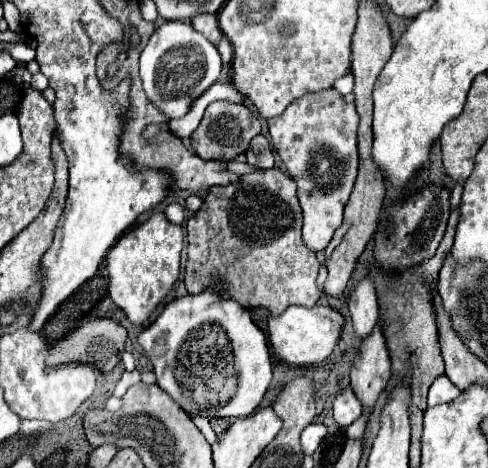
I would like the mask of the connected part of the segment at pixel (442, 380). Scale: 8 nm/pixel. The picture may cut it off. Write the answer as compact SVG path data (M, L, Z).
M446 374L438 376L434 380L434 384L430 386L430 392L428 392L428 408L434 408L438 404L444 404L444 402L450 402L454 400L456 396L460 394L460 390L448 380Z

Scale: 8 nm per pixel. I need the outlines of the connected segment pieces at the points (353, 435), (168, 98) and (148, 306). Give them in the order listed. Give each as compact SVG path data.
M358 418L354 424L346 428L346 438L348 440L360 440L364 436L364 418Z
M164 22L158 26L140 54L140 78L148 102L156 104L168 120L188 114L194 100L218 82L220 66L218 50L186 22Z
M154 212L146 222L130 228L106 254L108 268L108 294L118 308L124 310L128 320L136 326L144 324L152 310L164 300L180 274L182 228L166 220L162 212Z

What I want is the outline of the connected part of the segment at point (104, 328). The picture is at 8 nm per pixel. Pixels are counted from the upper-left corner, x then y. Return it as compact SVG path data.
M92 318L86 324L82 324L78 330L62 338L56 346L50 348L52 356L48 356L50 366L62 366L70 362L80 362L80 364L94 364L98 368L104 368L104 372L110 372L122 358L124 352L124 342L128 334L122 324L118 324L112 318Z

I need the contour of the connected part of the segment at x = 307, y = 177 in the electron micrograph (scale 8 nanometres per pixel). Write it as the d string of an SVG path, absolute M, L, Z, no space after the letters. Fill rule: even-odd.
M334 88L320 90L320 92L308 92L302 98L294 100L280 116L268 120L268 130L272 136L274 150L280 154L282 162L288 168L288 174L298 184L298 200L304 212L304 228L302 238L304 246L318 254L322 252L328 242L332 240L336 228L342 224L342 212L350 198L350 192L356 182L358 174L358 148L356 148L356 126L358 126L358 114L356 106L352 102L346 102L340 92Z

